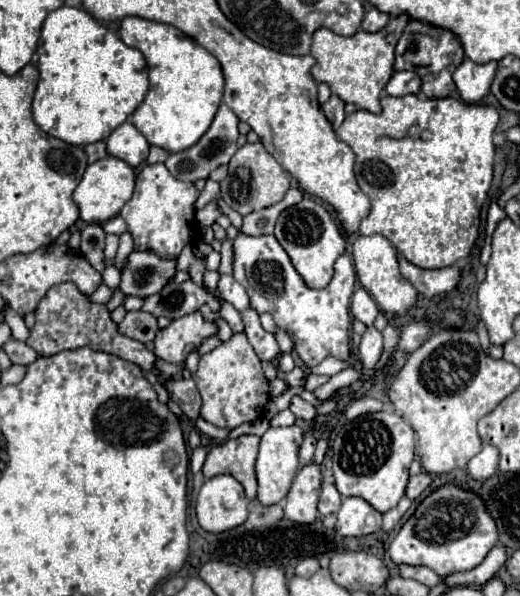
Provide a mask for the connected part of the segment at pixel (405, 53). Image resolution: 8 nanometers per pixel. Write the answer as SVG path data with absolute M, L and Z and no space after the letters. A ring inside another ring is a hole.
M408 21L398 45L396 45L396 61L394 61L394 71L404 71L404 69L410 69L414 73L418 73L420 81L422 81L422 87L420 91L430 97L430 99L440 99L440 97L448 97L456 87L454 87L454 79L452 79L452 73L454 73L454 67L458 67L458 63L462 63L466 59L464 55L464 49L458 41L458 37L448 31L448 29L442 29L442 27L436 27L436 25L430 25L430 23L424 23L424 21ZM412 41L418 41L420 45L420 53L418 55L424 55L430 59L428 65L414 65L414 55L412 51L408 49L408 45Z

